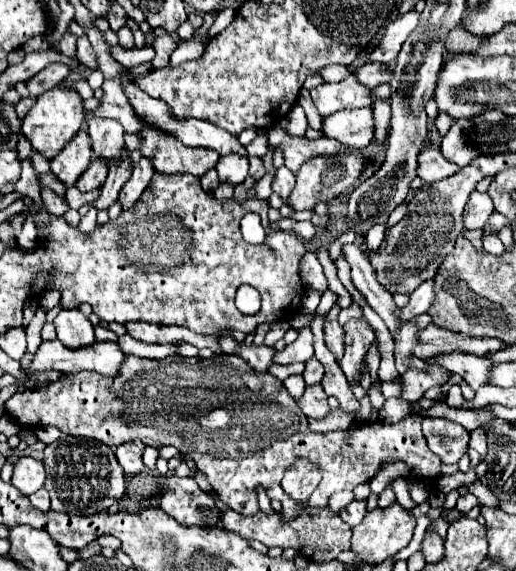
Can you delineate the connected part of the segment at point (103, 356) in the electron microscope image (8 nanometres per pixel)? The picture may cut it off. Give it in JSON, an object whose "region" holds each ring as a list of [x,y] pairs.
{"region":[[[53,339],[53,341],[43,341],[39,345],[29,365],[29,371],[21,371],[21,373],[25,379],[29,379],[33,371],[47,371],[47,369],[57,369],[63,373],[97,371],[101,375],[115,375],[123,359],[125,359],[123,351],[113,341],[101,341],[101,343],[97,341],[87,347],[67,349],[63,347],[63,343]]]}

